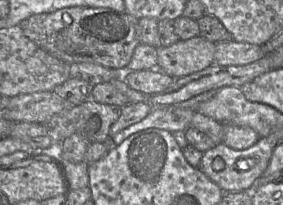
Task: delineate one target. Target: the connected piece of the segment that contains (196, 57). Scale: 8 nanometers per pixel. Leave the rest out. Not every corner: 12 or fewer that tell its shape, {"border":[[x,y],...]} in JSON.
{"border":[[200,35],[159,47],[157,69],[173,78],[213,64]]}

